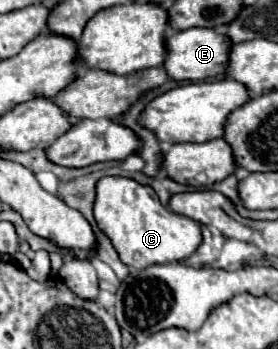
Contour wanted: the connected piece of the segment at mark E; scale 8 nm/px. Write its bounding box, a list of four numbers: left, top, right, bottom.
[163,29,231,81]

